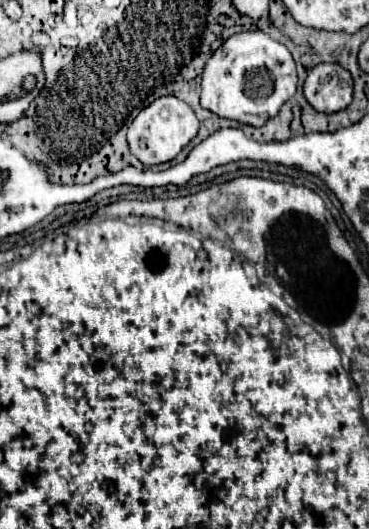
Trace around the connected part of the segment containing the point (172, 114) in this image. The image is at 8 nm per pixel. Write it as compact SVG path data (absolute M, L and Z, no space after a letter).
M172 95L158 97L154 103L144 107L128 129L128 145L132 155L136 155L144 165L160 165L172 161L184 145L188 145L198 133L198 119L190 105L184 101L174 101Z

